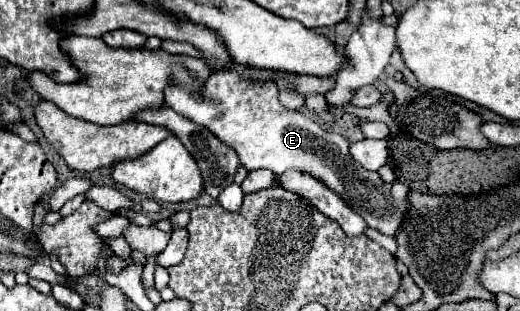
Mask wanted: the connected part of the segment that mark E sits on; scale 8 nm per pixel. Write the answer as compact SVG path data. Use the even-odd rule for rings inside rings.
M215 71L205 81L205 99L189 95L189 89L167 89L167 107L179 115L207 127L221 141L237 149L241 165L249 171L269 169L277 175L295 169L319 179L325 187L337 193L365 223L389 237L397 237L409 205L411 189L401 181L383 181L375 171L363 169L349 153L349 141L343 135L321 129L313 119L299 111L287 111L277 99L275 85L257 85L239 81L235 73Z

